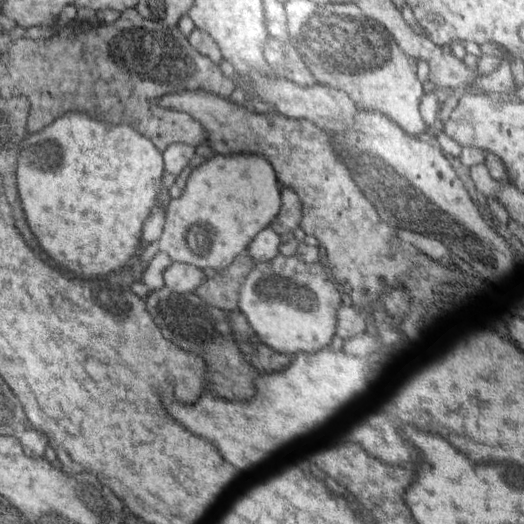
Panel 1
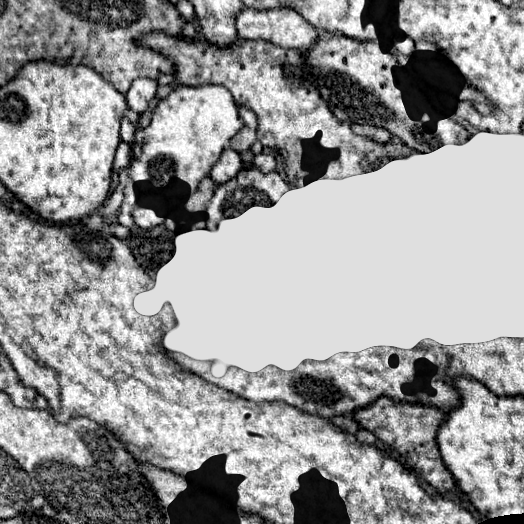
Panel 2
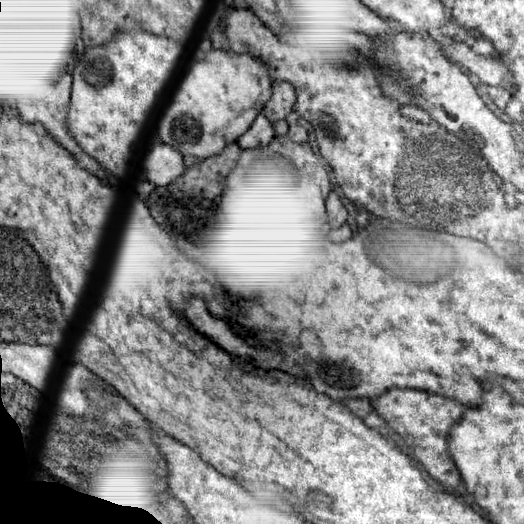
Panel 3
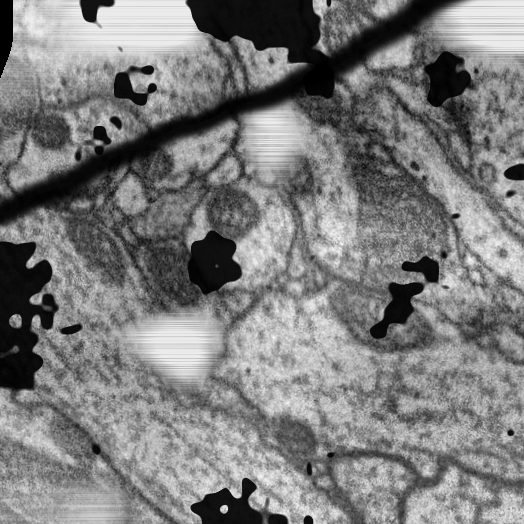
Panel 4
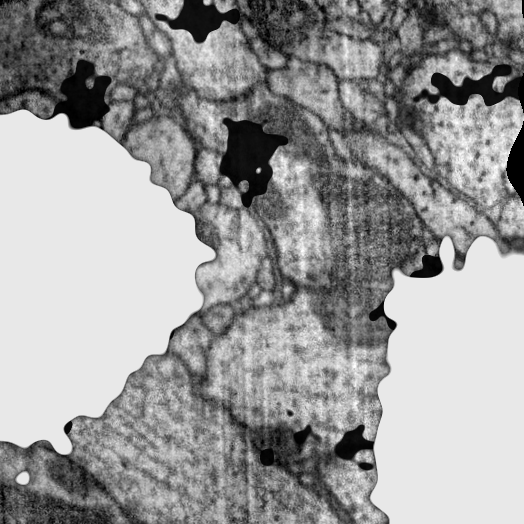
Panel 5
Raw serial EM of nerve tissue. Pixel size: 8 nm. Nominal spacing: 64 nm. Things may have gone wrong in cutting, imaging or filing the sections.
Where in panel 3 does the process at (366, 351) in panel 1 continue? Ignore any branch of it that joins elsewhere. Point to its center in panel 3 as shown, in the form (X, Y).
(342, 234)

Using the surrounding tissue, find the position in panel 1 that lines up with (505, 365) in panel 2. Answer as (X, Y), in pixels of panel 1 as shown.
(485, 434)

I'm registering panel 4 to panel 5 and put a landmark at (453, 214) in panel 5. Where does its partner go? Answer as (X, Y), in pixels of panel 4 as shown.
(490, 227)

